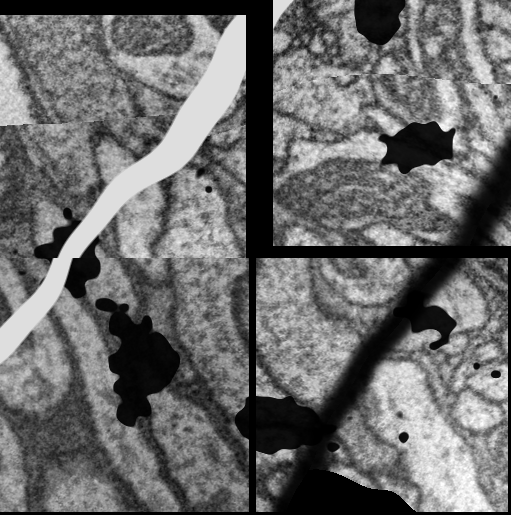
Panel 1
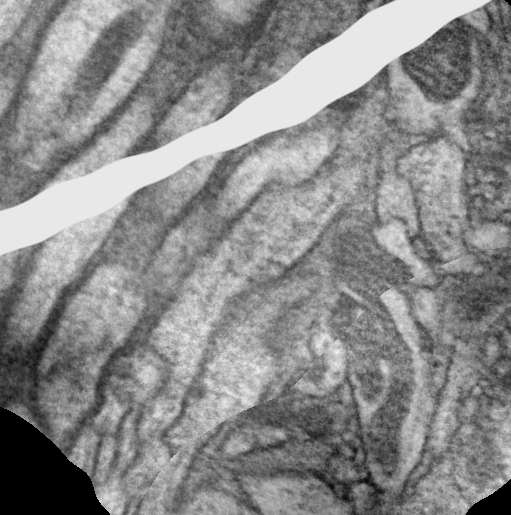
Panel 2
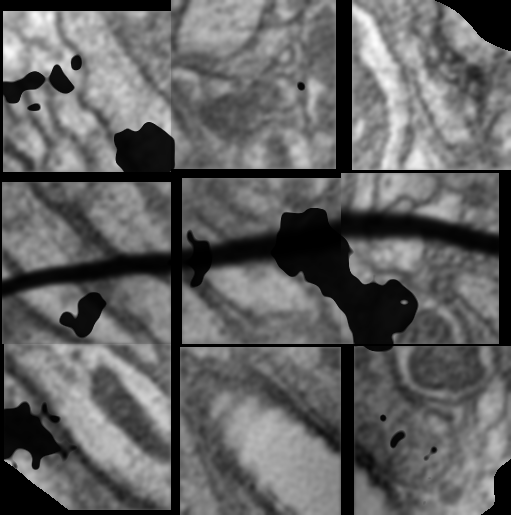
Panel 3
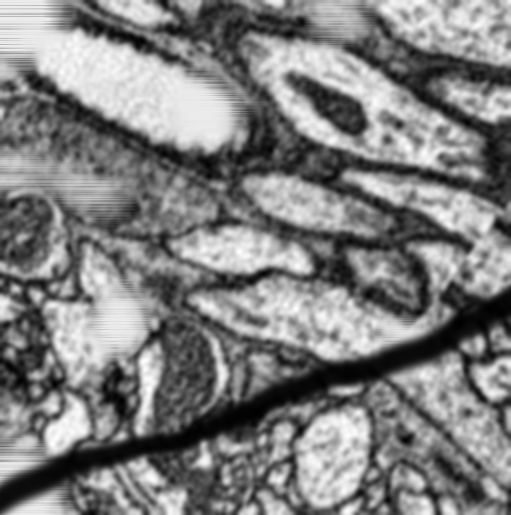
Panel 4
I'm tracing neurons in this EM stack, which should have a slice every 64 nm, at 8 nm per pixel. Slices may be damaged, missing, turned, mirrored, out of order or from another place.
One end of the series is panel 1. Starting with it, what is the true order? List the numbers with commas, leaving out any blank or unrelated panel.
1, 2, 3, 4

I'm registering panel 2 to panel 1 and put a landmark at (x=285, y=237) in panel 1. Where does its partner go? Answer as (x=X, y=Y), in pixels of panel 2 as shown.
(x=314, y=260)

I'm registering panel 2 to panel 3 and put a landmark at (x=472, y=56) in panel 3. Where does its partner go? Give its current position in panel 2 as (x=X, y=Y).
(x=507, y=396)

